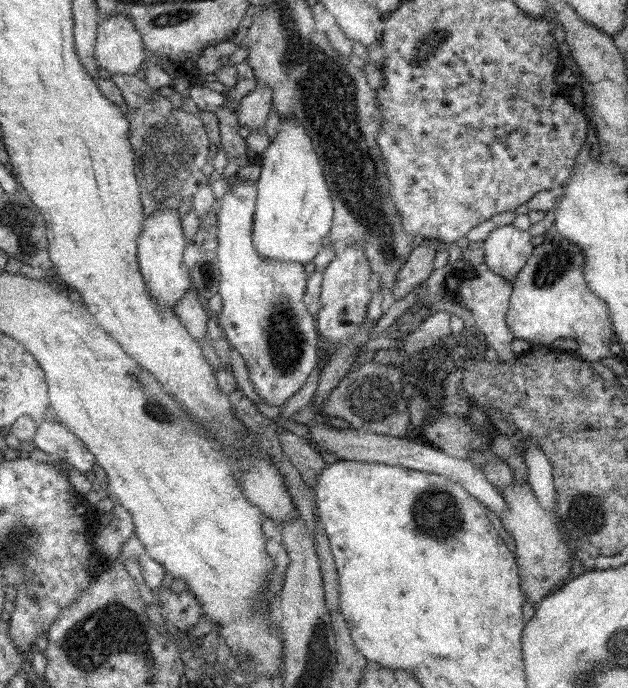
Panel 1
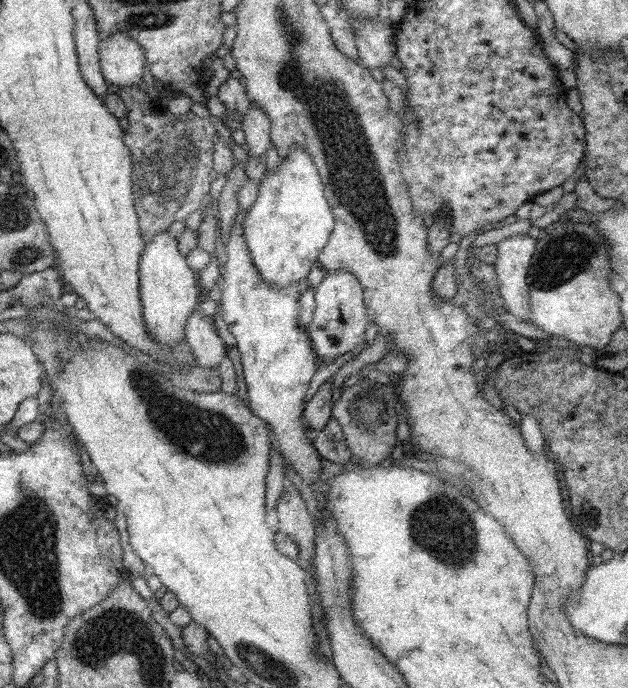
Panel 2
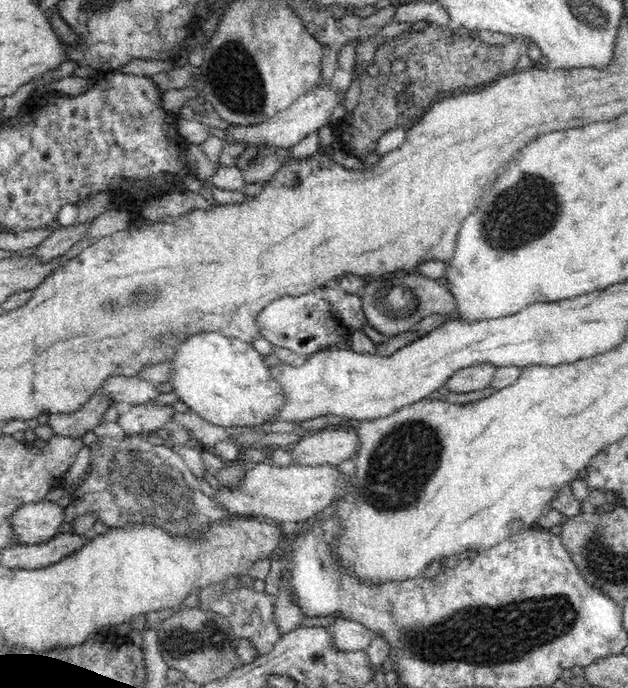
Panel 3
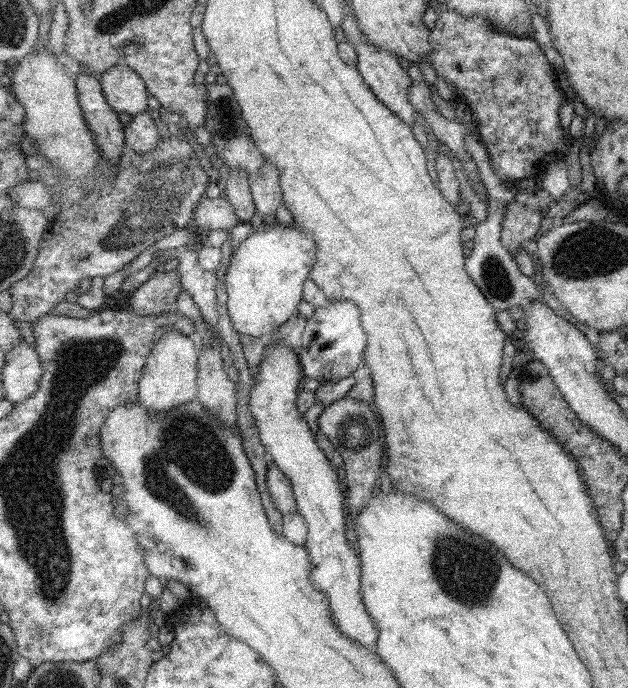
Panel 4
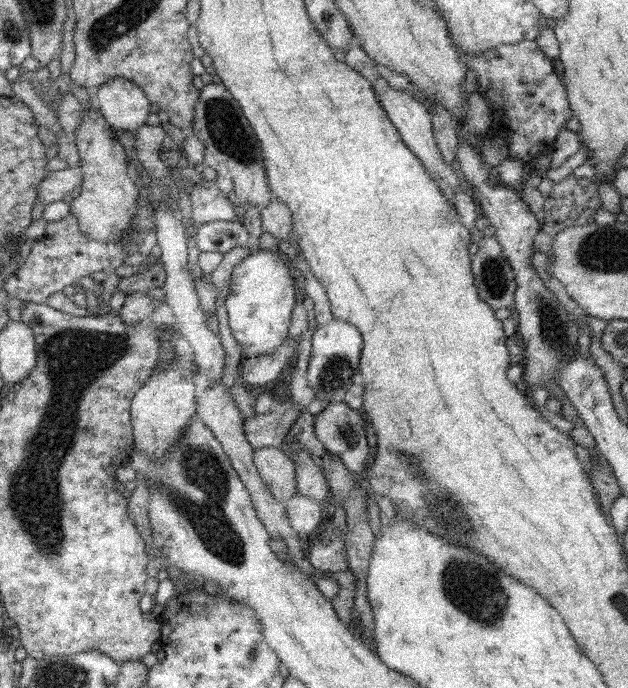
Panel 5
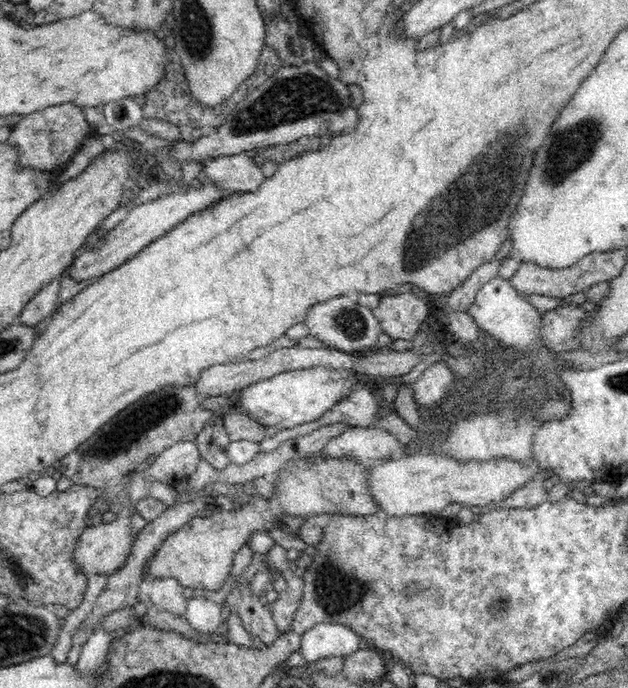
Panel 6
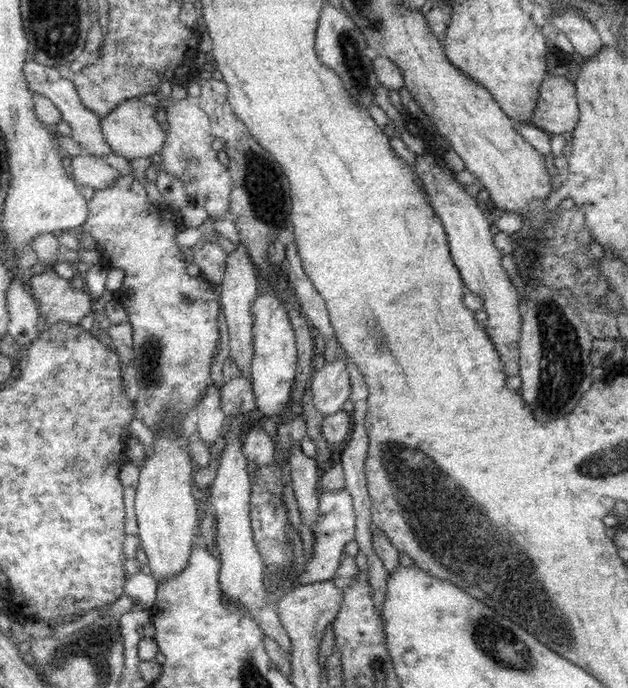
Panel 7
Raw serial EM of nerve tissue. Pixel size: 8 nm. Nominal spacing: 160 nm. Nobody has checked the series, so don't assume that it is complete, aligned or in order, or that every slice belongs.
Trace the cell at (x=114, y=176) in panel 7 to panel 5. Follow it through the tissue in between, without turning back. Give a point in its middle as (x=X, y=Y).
(x=57, y=187)

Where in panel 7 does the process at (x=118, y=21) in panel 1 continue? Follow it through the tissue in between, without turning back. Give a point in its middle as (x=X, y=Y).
(x=131, y=131)

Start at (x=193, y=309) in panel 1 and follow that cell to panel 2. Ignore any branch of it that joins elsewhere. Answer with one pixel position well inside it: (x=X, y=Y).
(x=208, y=351)

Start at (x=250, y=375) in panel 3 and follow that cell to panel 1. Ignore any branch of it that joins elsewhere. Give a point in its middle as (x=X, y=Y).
(x=292, y=216)

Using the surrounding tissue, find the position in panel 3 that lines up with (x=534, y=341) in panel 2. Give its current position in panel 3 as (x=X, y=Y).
(x=320, y=124)

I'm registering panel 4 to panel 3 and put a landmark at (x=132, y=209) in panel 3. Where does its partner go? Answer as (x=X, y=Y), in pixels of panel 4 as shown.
(x=441, y=156)

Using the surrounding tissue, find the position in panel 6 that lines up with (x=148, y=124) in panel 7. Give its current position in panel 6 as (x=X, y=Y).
(x=112, y=531)

